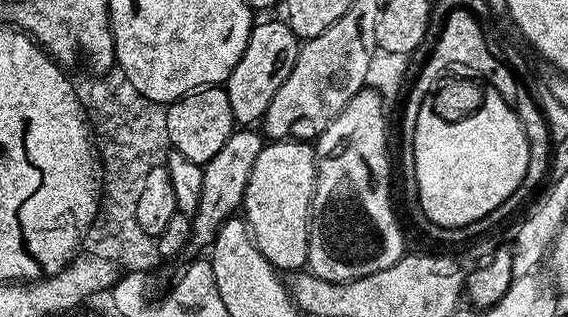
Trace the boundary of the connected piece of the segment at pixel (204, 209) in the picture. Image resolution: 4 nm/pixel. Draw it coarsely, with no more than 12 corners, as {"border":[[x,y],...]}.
{"border":[[236,129],[203,164],[191,246],[207,248],[241,210],[266,139]]}

